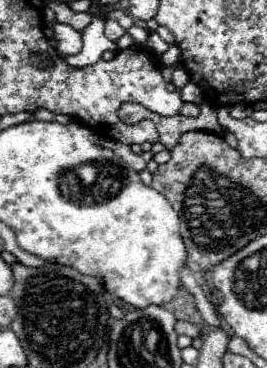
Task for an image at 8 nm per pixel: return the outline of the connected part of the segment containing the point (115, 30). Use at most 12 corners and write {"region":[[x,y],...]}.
{"region":[[105,20],[105,36],[117,42],[125,34],[115,20]]}

